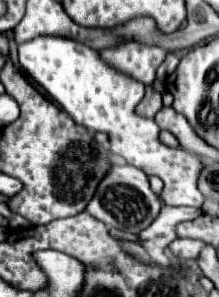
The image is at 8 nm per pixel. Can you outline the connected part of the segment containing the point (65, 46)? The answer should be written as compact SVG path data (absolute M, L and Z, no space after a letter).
M38 35L20 43L18 55L22 69L26 69L76 123L94 131L106 131L110 135L110 151L114 155L120 155L126 163L142 169L146 175L156 175L164 181L164 189L160 193L164 205L202 207L202 193L196 189L198 171L202 169L200 157L184 149L162 145L154 119L142 119L134 113L136 105L144 97L142 83L114 71L102 63L94 49L70 37Z

